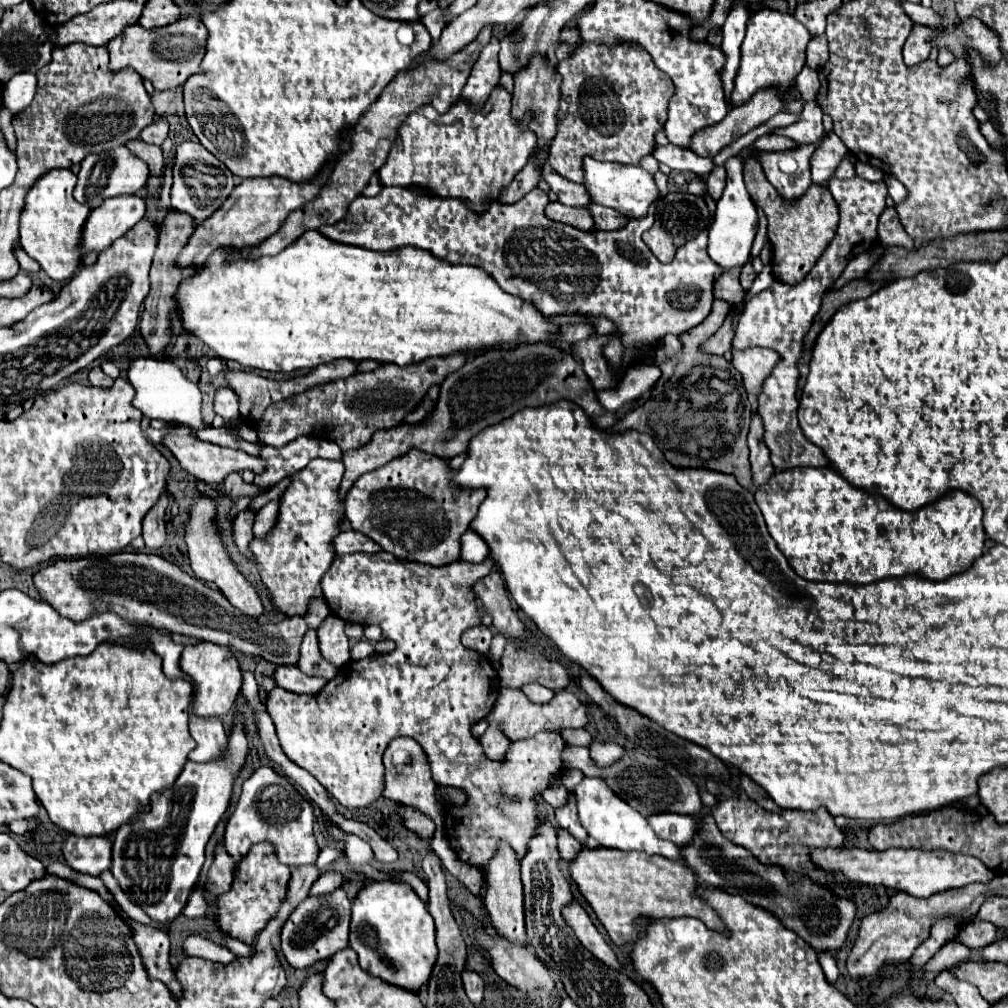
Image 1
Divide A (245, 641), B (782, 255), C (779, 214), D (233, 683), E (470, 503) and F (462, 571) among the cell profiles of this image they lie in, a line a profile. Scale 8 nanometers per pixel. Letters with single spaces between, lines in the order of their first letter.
A
B C
D
E
F

